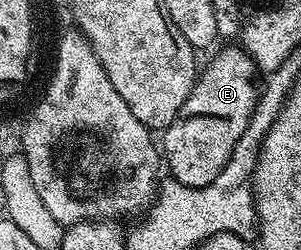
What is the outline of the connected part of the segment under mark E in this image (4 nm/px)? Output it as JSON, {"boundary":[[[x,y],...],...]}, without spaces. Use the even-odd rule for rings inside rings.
{"boundary":[[[239,45],[221,47],[208,61],[207,68],[198,72],[179,116],[162,132],[161,155],[166,170],[168,167],[170,178],[181,181],[181,185],[204,187],[225,169],[237,141],[241,141],[241,133],[245,133],[245,125],[249,125],[255,100],[259,98],[257,79],[255,83],[257,68],[250,55]]]}

